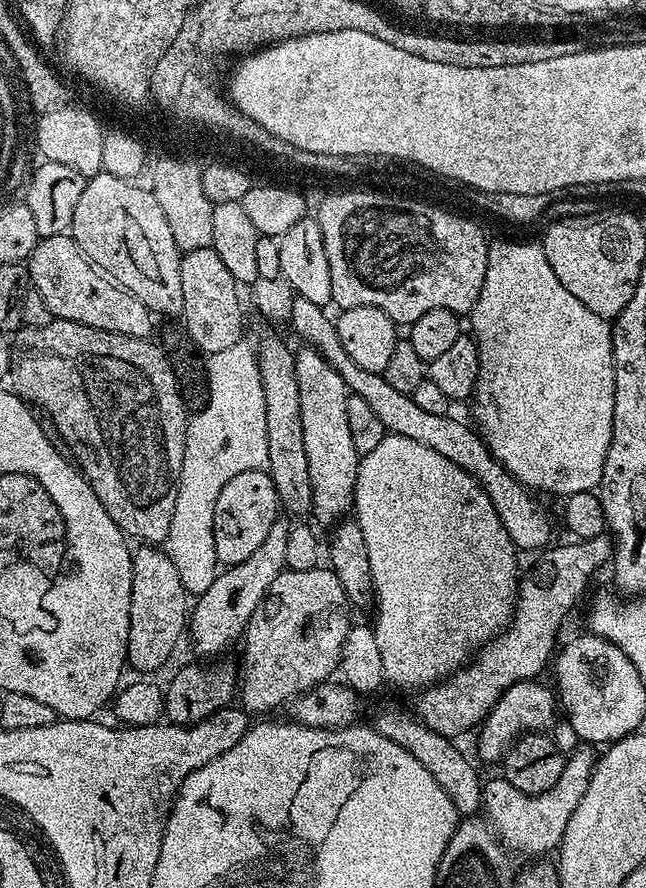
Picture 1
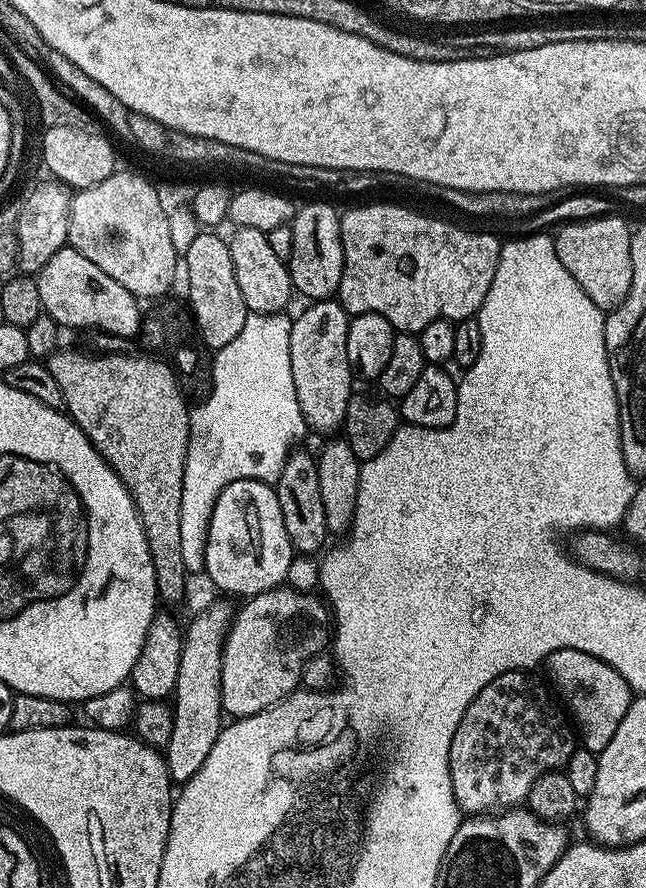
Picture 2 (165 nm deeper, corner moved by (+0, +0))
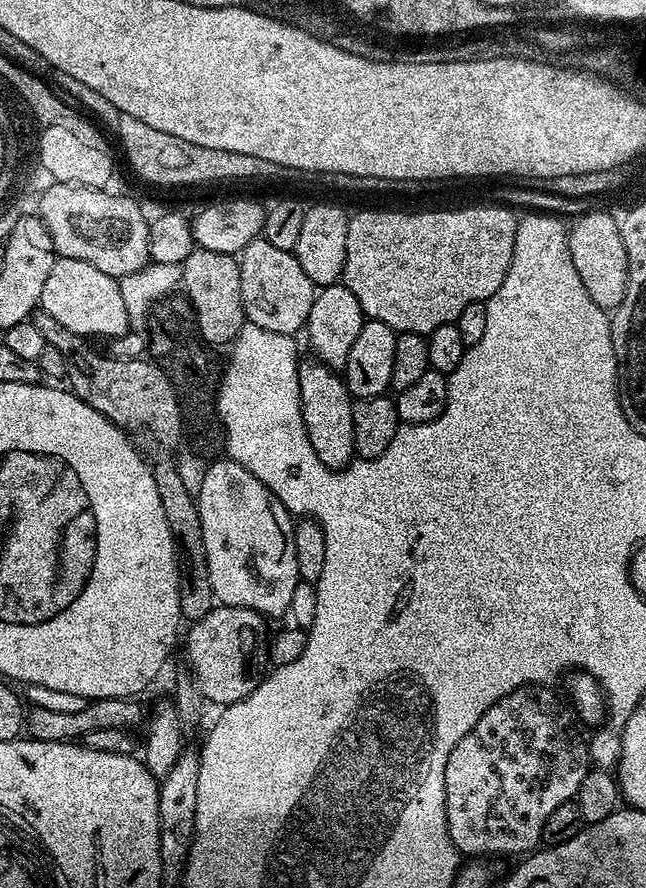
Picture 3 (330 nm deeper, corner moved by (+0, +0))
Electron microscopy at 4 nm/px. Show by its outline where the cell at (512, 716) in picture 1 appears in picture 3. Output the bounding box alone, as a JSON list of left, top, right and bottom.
[444,684,590,858]

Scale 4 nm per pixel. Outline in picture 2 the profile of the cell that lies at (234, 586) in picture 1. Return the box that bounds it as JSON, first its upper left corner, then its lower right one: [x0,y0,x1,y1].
[166,604,233,786]

